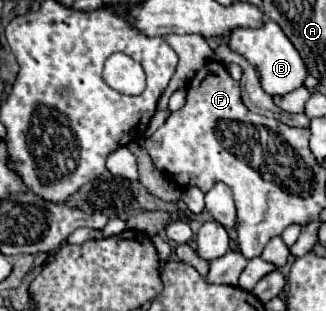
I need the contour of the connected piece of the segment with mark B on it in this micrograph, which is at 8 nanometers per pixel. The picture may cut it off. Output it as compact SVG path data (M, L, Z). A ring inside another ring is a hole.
M265 20L261 28L235 28L231 32L229 38L229 46L233 50L237 50L243 58L247 58L255 70L259 72L259 80L261 86L267 94L277 96L277 94L287 94L299 86L303 86L303 80L307 76L303 58L299 56L299 52L293 48L293 44L289 42L289 38L283 34L283 30L277 26L277 22L273 20Z

